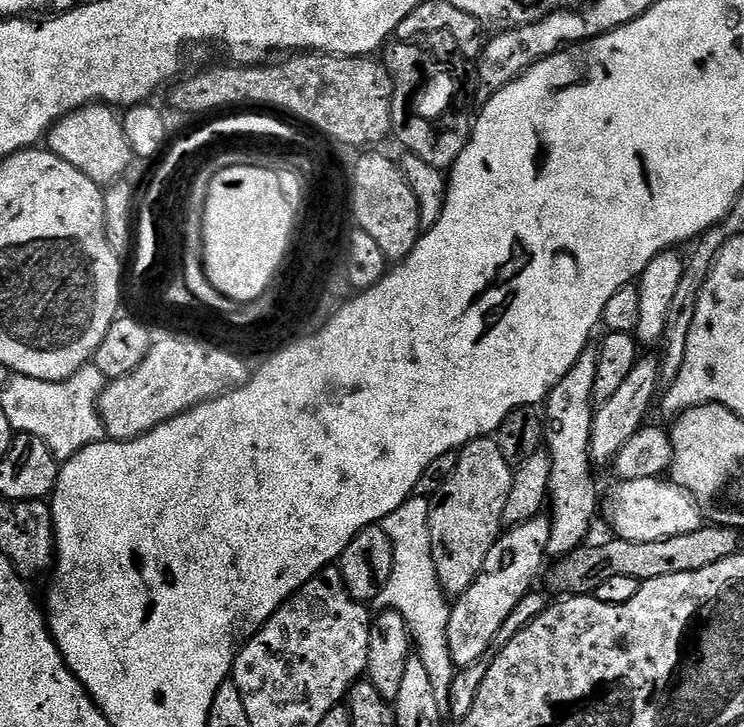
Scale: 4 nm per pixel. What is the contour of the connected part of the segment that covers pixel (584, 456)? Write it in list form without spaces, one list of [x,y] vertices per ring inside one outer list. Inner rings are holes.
[[[589,346],[584,349],[578,362],[554,386],[549,394],[542,416],[544,421],[544,444],[550,458],[550,482],[548,495],[550,497],[550,542],[548,556],[559,558],[569,556],[575,548],[581,547],[589,539],[588,531],[592,528],[592,519],[596,516],[596,507],[601,507],[602,496],[596,489],[596,480],[592,477],[594,465],[589,456],[590,430],[594,415],[592,390],[594,378],[598,370],[597,349]]]

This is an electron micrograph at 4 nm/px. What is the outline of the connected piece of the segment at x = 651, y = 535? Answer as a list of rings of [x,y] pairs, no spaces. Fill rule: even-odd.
[[[638,478],[637,480],[622,480],[615,485],[612,497],[607,497],[608,520],[617,537],[630,542],[658,542],[662,538],[678,538],[678,534],[690,534],[704,527],[706,521],[700,510],[700,503],[686,490],[672,483],[668,478]]]

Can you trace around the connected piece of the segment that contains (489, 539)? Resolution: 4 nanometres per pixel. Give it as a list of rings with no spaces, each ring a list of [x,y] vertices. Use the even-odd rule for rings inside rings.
[[[477,438],[456,452],[454,474],[442,482],[442,490],[430,497],[431,554],[445,595],[460,596],[481,573],[486,554],[505,527],[504,511],[513,471],[495,439]]]

